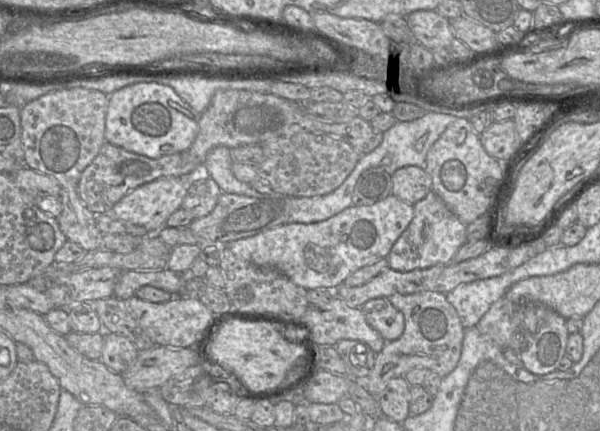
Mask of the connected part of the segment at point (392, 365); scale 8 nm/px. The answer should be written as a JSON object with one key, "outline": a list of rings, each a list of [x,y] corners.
{"outline":[[[434,291],[395,293],[389,300],[404,315],[404,331],[398,339],[386,342],[376,354],[375,365],[364,381],[367,391],[374,397],[379,397],[391,379],[404,377],[414,368],[426,368],[443,378],[455,369],[462,350],[464,328],[446,294]]]}

